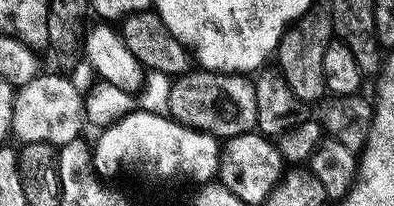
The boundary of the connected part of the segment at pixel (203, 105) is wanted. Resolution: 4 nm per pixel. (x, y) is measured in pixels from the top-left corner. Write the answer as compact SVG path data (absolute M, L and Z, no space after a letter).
M193 68L171 82L167 116L179 125L208 133L217 139L253 132L262 97L256 94L255 87L248 81L251 80L243 73L215 73L209 69Z

